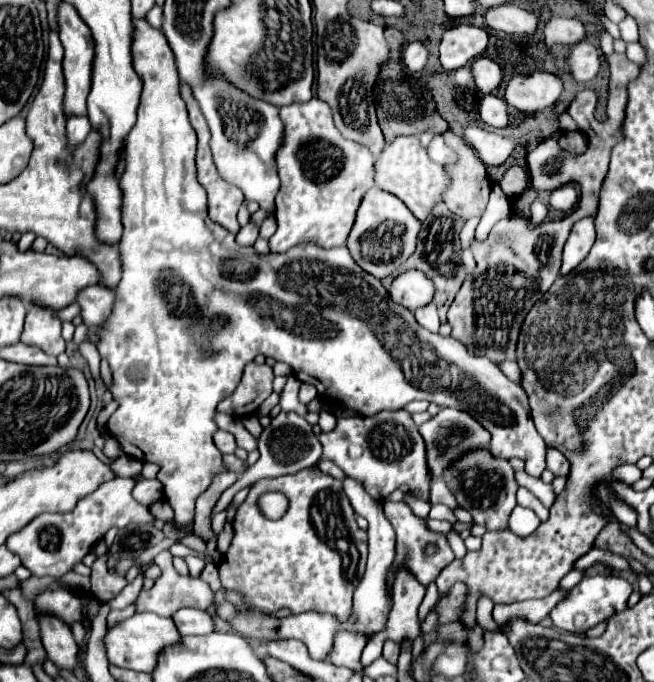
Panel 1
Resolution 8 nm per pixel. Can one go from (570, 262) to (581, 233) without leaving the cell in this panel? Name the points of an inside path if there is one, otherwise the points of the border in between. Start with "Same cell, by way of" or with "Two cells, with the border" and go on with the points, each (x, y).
Same cell, by way of (576, 243)

